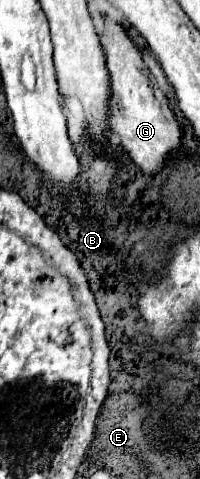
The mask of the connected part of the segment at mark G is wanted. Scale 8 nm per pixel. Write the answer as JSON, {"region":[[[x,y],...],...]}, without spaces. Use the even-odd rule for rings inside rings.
{"region":[[[105,18],[105,32],[101,44],[107,54],[107,68],[111,74],[111,130],[119,136],[121,148],[133,164],[149,178],[157,176],[171,152],[181,148],[181,124],[173,114],[169,100],[157,86],[155,76],[145,66],[139,48],[129,40],[125,30],[113,20]]]}

